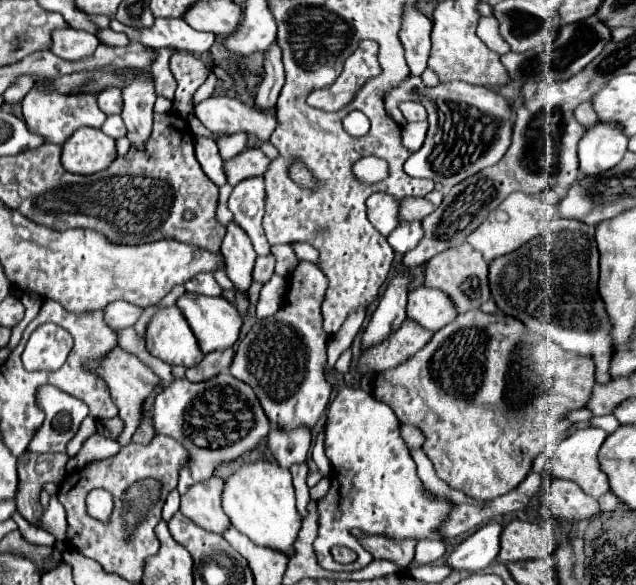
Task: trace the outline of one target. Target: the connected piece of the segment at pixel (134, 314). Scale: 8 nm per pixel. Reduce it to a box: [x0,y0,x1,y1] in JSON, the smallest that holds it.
[104,302,142,330]

